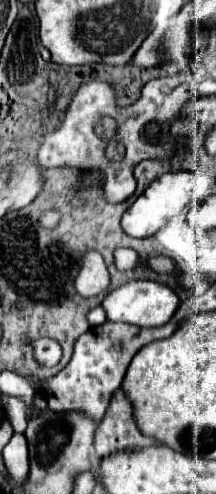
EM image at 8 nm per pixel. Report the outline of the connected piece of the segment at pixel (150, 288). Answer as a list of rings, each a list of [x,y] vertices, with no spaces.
[[[128,280],[122,286],[118,286],[116,290],[106,294],[102,308],[106,310],[110,322],[126,322],[126,324],[134,324],[134,326],[154,328],[154,326],[164,326],[176,312],[178,304],[180,304],[180,300],[178,300],[176,292],[166,284],[152,282],[152,280]]]

